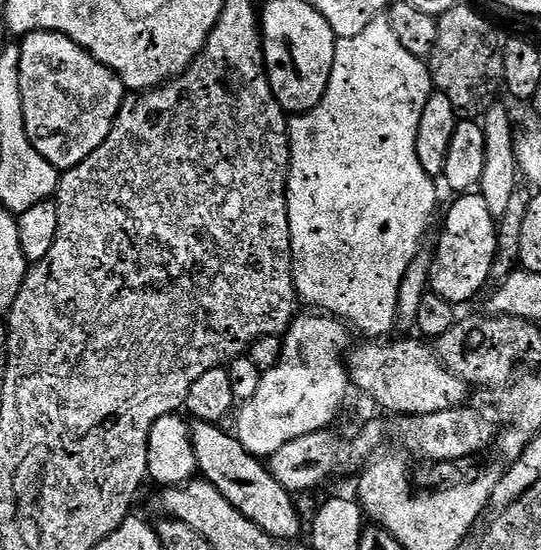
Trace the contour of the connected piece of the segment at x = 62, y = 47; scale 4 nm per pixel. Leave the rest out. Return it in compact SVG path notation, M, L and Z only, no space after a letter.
M26 33L20 46L19 87L29 141L58 171L73 169L107 139L127 96L125 84L67 35Z

